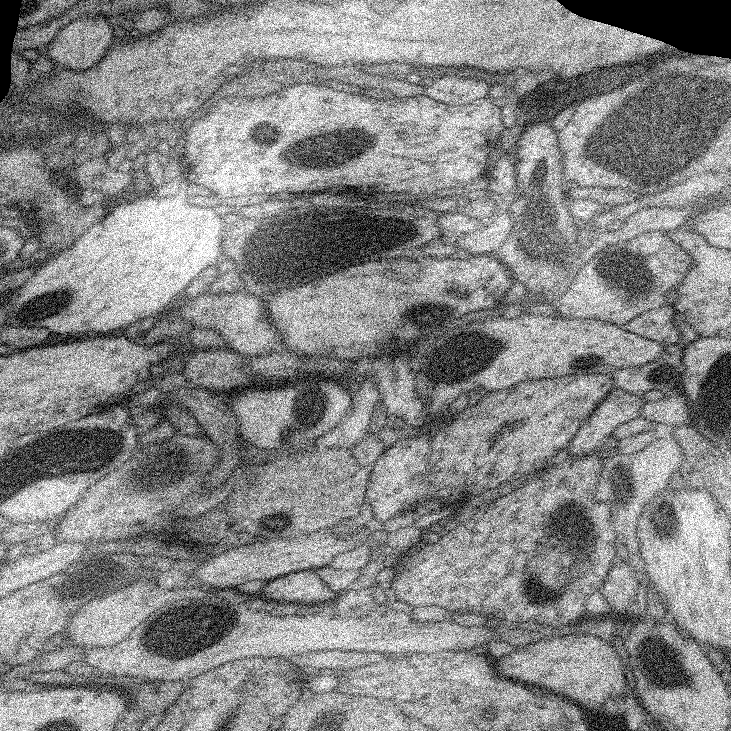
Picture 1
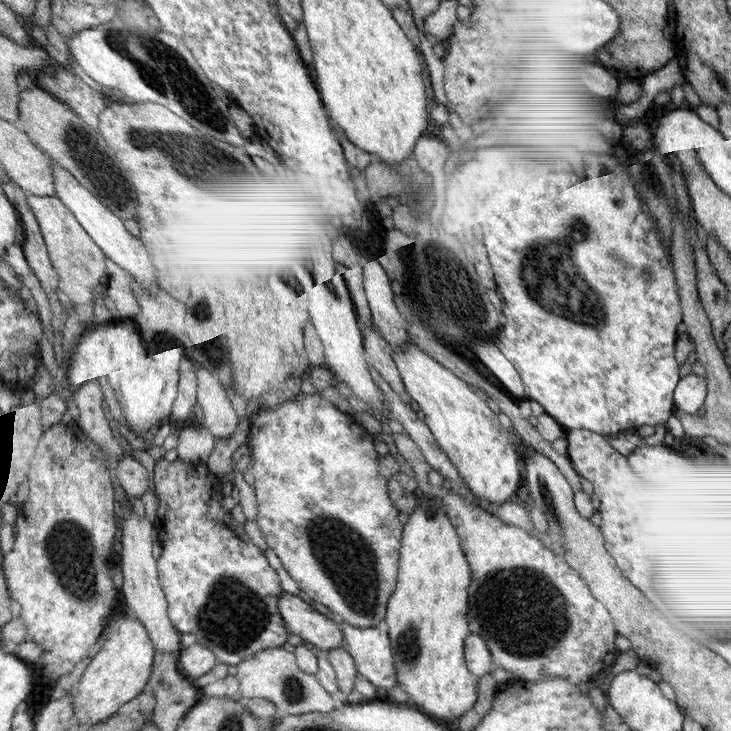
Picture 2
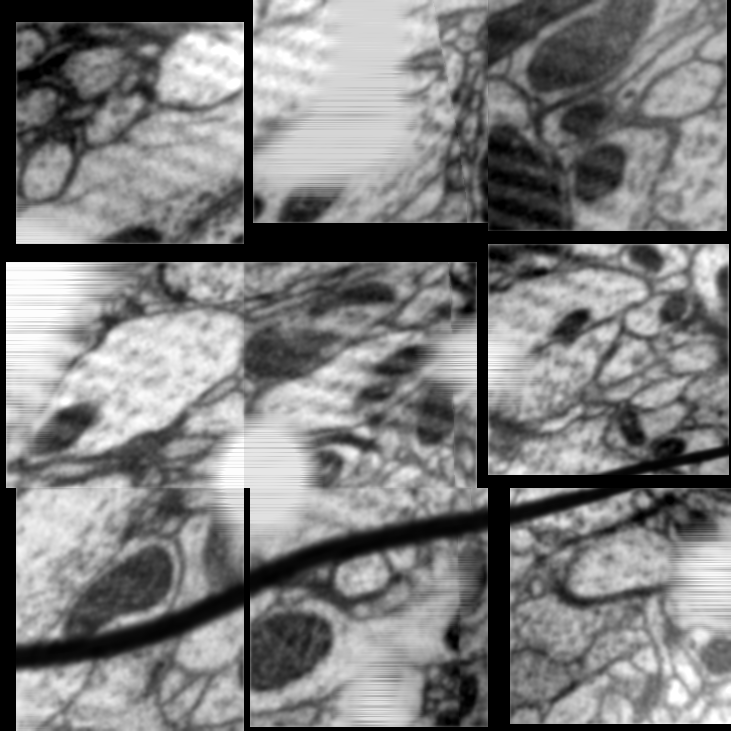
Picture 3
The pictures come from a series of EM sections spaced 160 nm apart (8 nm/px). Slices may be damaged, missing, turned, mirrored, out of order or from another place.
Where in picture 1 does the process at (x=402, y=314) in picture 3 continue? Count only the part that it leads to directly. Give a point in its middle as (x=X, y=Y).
(x=487, y=241)

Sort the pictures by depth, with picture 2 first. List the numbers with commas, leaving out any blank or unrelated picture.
2, 1, 3

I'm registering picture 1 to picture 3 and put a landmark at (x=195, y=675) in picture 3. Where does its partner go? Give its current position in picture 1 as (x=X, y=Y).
(x=93, y=627)

